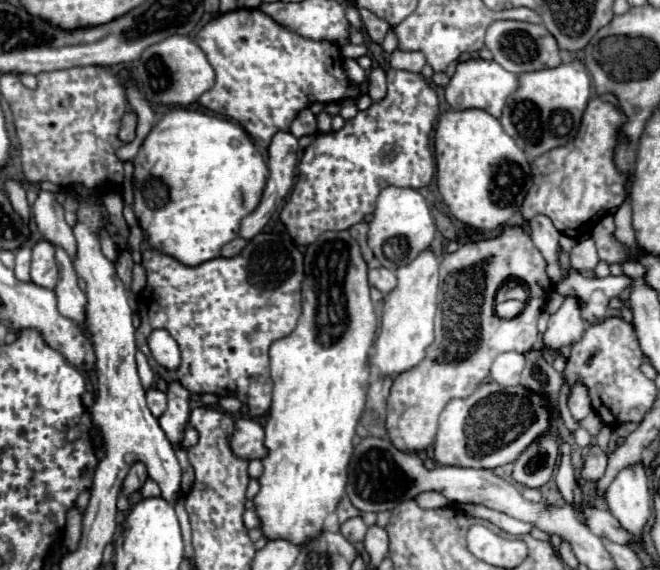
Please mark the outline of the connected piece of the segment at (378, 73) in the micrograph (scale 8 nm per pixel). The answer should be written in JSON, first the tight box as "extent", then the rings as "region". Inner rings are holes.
{"extent":[368,68,386,102],"region":[[[370,68],[368,72],[368,94],[374,102],[382,100],[386,94],[386,74],[382,68]]]}

